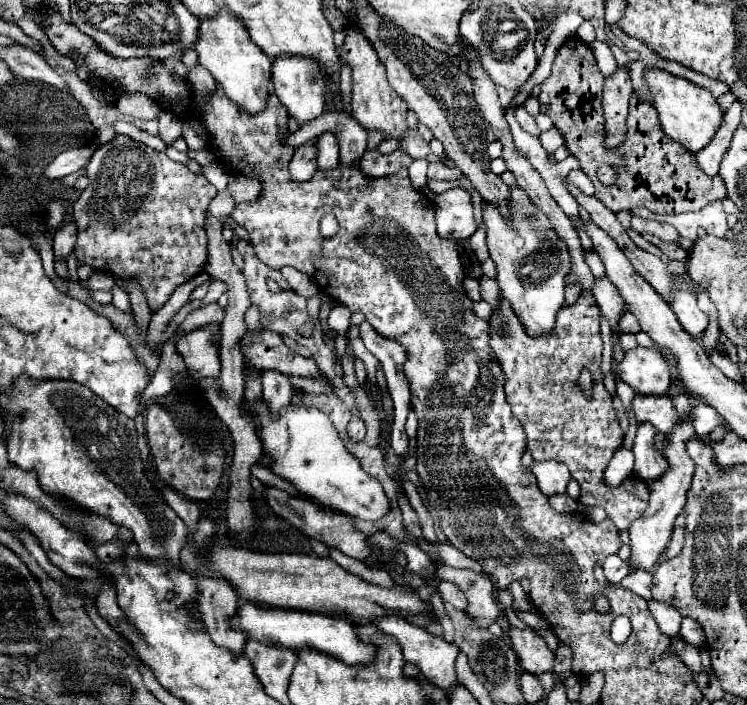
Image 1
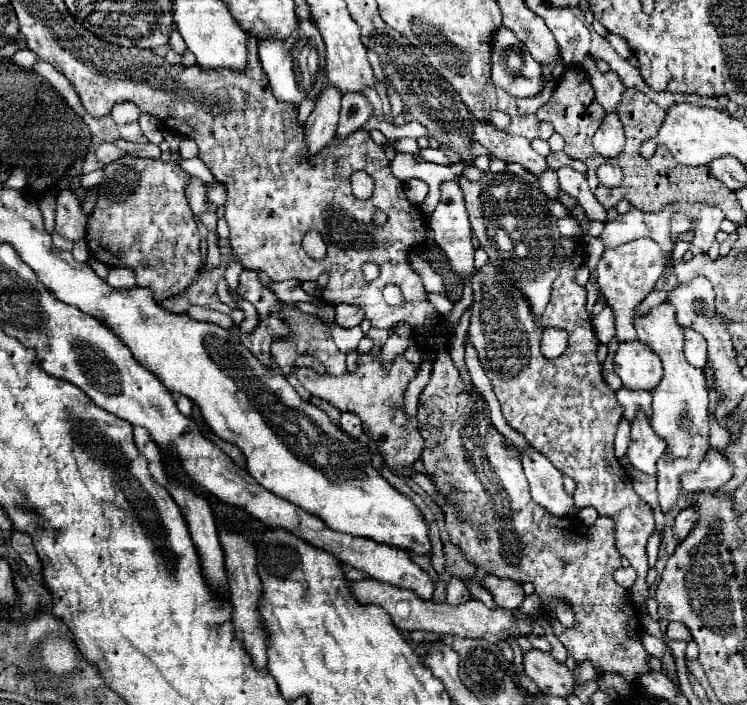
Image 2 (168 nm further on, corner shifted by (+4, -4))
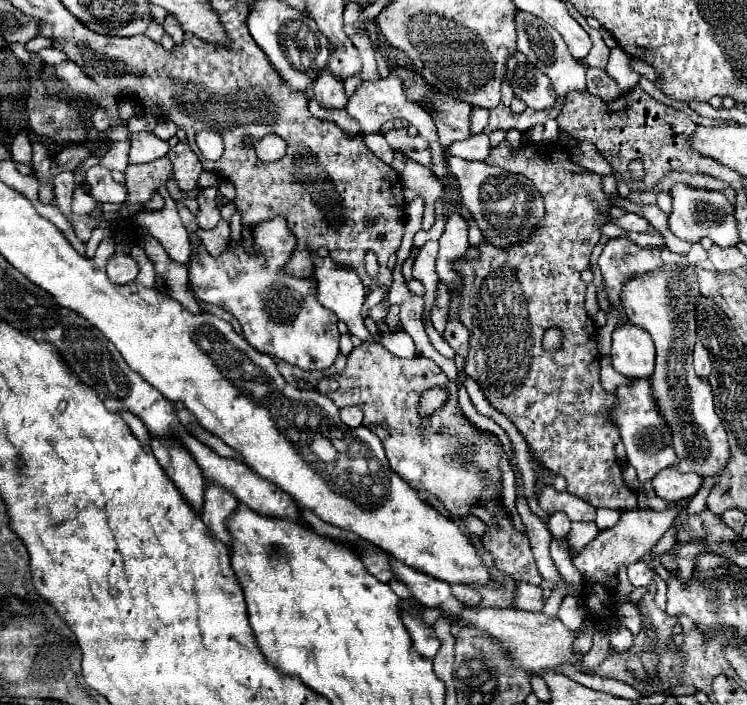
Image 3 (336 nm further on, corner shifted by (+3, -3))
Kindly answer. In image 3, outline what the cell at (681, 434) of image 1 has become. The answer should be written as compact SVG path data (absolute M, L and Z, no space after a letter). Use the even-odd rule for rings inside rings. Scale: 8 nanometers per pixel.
M665 264L655 272L635 276L623 284L619 298L623 310L627 312L627 320L647 330L655 342L657 364L651 384L657 404L673 430L673 444L677 456L681 458L681 472L695 472L703 478L715 476L727 466L731 454L727 432L721 424L721 418L715 414L711 388L705 380L699 380L693 370L693 346L697 342L695 310L701 298L693 266Z

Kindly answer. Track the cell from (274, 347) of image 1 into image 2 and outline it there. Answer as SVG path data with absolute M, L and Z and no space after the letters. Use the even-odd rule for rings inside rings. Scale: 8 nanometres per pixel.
M364 355L358 359L358 369L350 375L344 373L342 377L332 375L320 375L310 367L294 367L294 373L298 375L298 381L314 395L330 405L334 405L340 411L352 411L362 419L364 433L368 433L372 439L376 439L378 449L384 457L386 467L390 467L396 475L408 475L410 467L420 455L422 455L422 435L418 433L418 419L408 419L402 409L402 395L406 391L408 381L414 377L416 369L410 369L402 357L396 357L396 361L390 365L390 369L382 371L380 359L374 359L372 355ZM394 405L398 405L398 413L394 413Z

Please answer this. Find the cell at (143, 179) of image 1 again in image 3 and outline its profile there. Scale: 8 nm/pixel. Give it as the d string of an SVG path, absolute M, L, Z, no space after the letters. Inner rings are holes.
M167 156L153 160L149 164L129 164L125 170L125 188L129 192L125 206L135 206L145 210L143 204L151 200L153 192L165 186L171 172L173 170Z

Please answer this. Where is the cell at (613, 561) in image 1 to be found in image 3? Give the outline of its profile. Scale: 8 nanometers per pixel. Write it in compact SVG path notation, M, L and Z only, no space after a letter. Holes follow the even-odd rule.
M639 560L635 564L631 564L627 568L627 574L629 574L629 582L635 586L635 588L641 588L641 586L649 586L653 582L653 574L655 574L655 560L653 560L653 566L651 562L647 560Z

